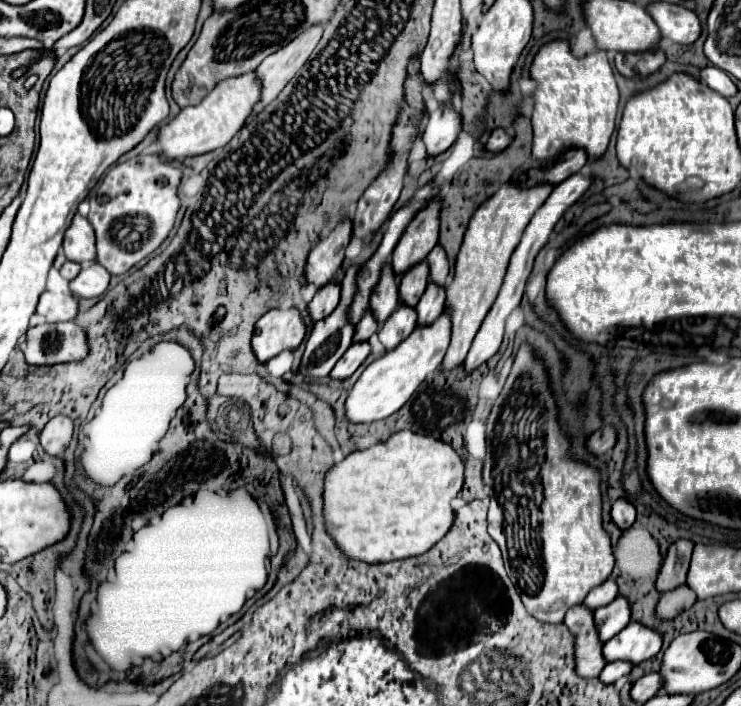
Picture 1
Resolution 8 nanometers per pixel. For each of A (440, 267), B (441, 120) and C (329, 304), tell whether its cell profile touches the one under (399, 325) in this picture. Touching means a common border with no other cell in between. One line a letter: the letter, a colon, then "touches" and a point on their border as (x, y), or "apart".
A: apart
B: apart
C: apart

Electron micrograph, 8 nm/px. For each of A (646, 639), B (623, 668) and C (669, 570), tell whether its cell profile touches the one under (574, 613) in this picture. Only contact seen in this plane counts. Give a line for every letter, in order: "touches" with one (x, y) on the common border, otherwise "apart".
A: touches (602, 653)
B: touches (602, 669)
C: apart

